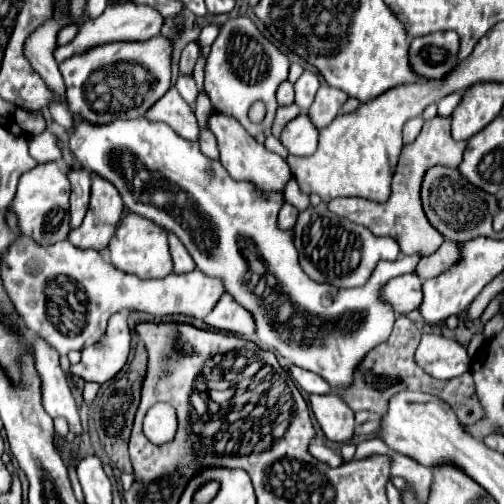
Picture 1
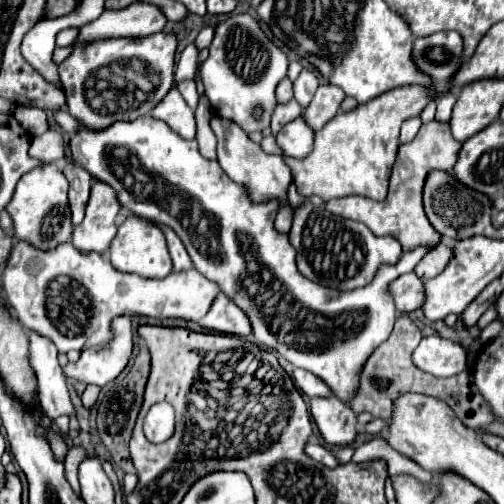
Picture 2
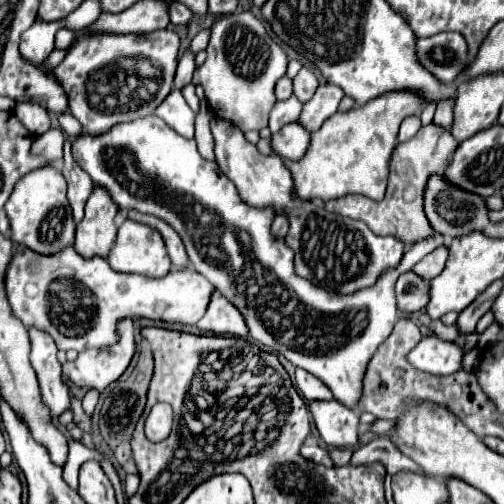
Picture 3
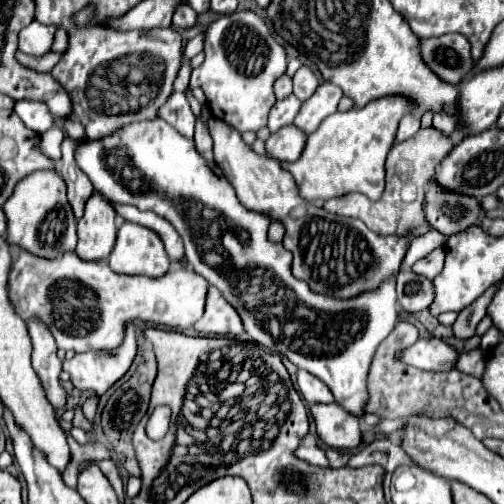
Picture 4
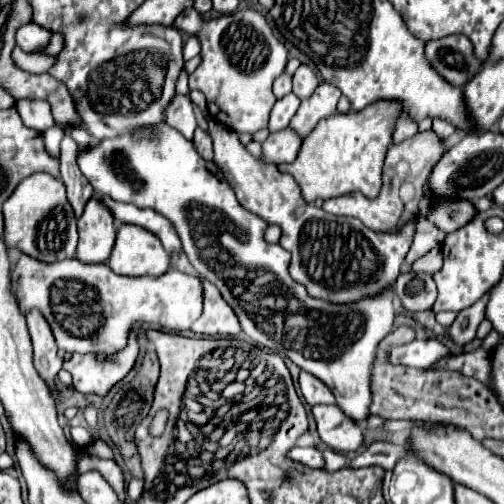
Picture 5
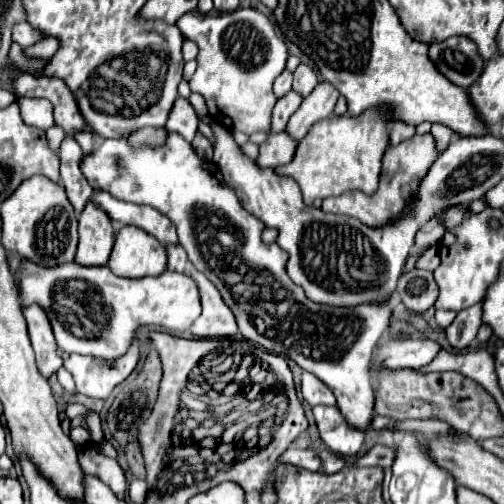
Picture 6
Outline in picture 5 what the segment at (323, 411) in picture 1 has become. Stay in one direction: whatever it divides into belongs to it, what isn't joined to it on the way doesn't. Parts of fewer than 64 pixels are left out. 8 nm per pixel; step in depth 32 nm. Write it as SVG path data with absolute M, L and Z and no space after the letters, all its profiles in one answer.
M318 404L312 408L318 436L336 452L356 452L362 446L362 430L336 404Z

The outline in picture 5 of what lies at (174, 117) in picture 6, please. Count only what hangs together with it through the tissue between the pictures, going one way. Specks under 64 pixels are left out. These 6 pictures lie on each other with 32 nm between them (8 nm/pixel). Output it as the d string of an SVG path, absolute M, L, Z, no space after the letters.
M176 94L174 100L170 100L170 102L172 104L168 104L164 110L166 112L164 120L168 122L168 126L176 128L178 132L182 132L188 138L188 132L196 130L196 116L194 116L192 104L190 104L190 98Z

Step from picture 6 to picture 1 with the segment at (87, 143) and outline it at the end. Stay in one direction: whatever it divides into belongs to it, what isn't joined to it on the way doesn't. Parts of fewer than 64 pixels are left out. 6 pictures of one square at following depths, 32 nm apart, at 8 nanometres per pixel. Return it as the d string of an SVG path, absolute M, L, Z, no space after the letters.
M52 102L50 106L48 106L48 110L50 110L50 116L52 116L52 120L56 120L62 128L66 128L66 130L72 130L72 114L70 114L70 110L64 106L64 104L56 104L56 102Z

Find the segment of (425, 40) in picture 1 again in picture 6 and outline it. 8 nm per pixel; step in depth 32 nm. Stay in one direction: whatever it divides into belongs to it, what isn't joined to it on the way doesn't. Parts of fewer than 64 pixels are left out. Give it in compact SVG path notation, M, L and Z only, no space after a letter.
M452 36L442 42L432 42L428 46L428 56L442 76L462 88L468 88L468 84L472 84L484 68L484 60L478 58L476 44L472 44L466 36Z

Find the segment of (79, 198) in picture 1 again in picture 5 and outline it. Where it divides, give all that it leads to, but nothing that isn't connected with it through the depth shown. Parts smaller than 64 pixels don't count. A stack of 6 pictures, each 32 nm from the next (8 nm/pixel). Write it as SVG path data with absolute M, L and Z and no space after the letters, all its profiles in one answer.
M66 134L60 146L60 178L66 184L68 202L72 204L76 218L80 218L86 202L94 196L94 192L92 184L88 184L88 178L80 172L80 168L76 168L76 152L80 152L78 144Z

